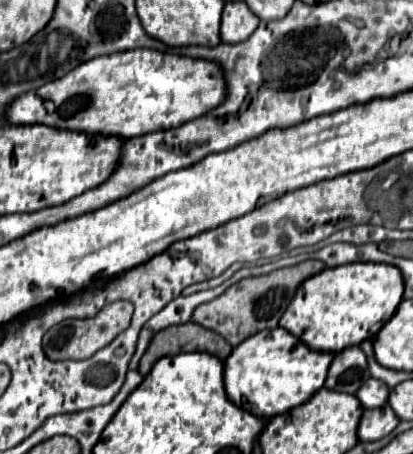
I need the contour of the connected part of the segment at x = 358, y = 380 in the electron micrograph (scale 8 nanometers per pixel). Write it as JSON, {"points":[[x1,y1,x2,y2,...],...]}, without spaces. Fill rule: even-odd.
{"points":[[347,347,345,351,339,351,333,357,325,387,353,395,365,379,369,379,365,353,359,347]]}

